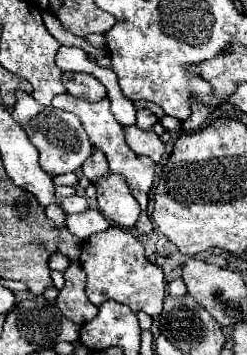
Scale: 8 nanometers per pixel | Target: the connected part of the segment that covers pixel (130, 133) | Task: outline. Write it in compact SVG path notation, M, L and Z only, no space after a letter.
M131 125L131 127L125 127L125 139L127 139L127 145L137 155L147 155L155 163L159 163L165 155L165 145L155 131L141 131L139 127Z

